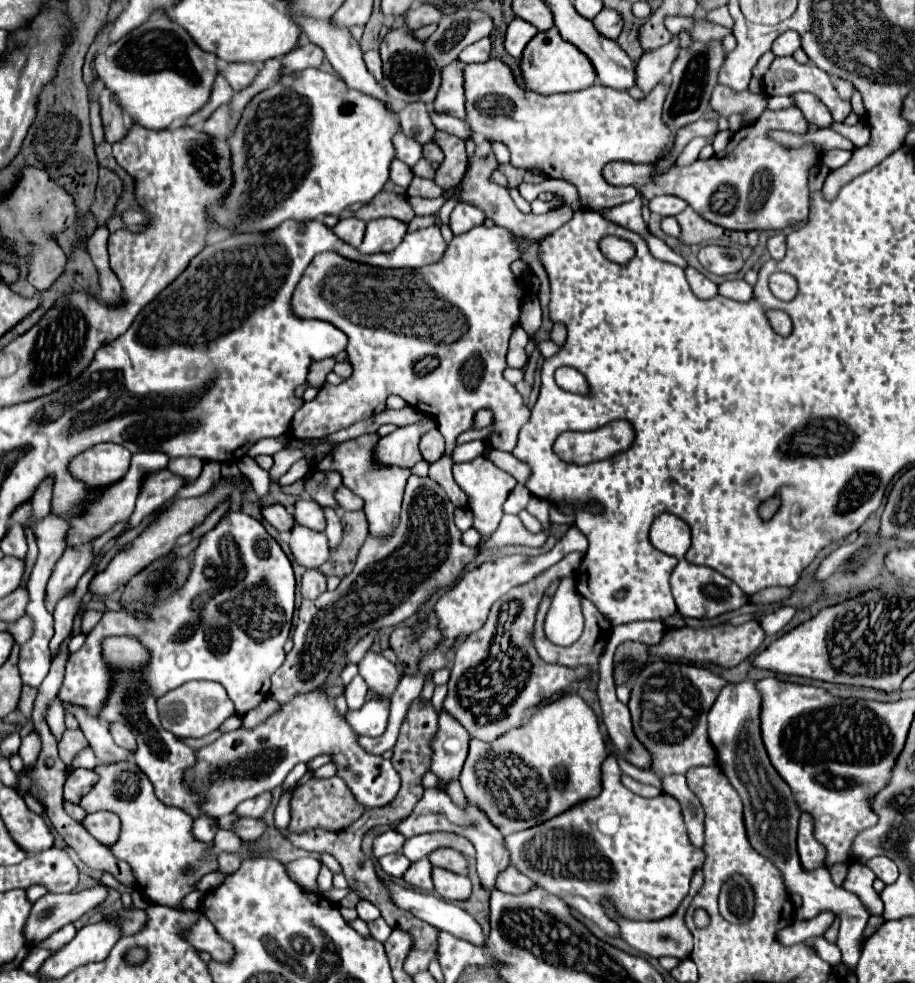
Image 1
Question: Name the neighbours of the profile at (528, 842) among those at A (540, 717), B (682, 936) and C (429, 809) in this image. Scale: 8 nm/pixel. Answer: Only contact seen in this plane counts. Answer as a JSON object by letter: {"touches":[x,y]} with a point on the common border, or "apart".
{"A":{"touches":[568,807]},"B":{"touches":[666,915]},"C":{"touches":[507,850]}}

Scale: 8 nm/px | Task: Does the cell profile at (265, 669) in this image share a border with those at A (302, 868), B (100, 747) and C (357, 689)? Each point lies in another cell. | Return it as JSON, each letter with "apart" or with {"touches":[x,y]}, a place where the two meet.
{"A":"apart","B":{"touches":[87,708]},"C":"apart"}

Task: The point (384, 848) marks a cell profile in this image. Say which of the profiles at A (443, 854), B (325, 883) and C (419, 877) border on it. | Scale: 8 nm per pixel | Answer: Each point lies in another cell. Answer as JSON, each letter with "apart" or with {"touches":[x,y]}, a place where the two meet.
{"A":"apart","B":"apart","C":"apart"}

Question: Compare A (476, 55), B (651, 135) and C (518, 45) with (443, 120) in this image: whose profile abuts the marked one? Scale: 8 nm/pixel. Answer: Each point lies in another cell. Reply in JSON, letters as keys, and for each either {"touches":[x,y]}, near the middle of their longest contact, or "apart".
{"A":"apart","B":{"touches":[469,127]},"C":"apart"}

